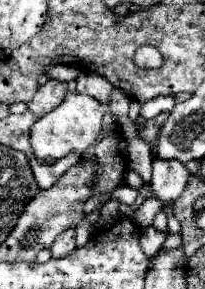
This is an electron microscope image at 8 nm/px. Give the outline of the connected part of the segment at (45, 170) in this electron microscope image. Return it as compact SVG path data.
M71 153L71 155L55 161L53 165L49 165L49 163L37 161L33 155L29 155L31 169L33 169L33 175L35 175L37 183L39 183L39 189L49 189L49 187L53 187L53 183L57 183L57 179L67 171L67 167L77 165L79 159L81 159L81 155Z

